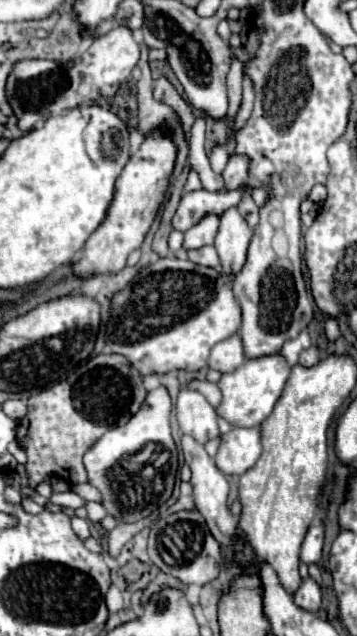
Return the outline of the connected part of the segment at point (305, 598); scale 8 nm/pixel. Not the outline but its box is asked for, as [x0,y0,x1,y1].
[294,579,322,613]

